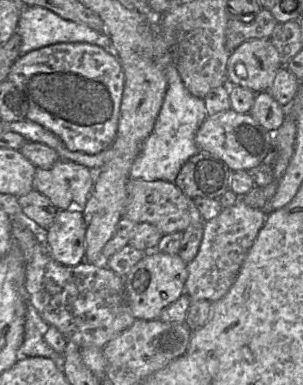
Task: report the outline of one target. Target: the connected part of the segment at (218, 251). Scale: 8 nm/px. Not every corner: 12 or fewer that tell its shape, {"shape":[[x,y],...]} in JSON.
{"shape":[[242,198],[204,222],[185,294],[229,291],[266,217]]}

